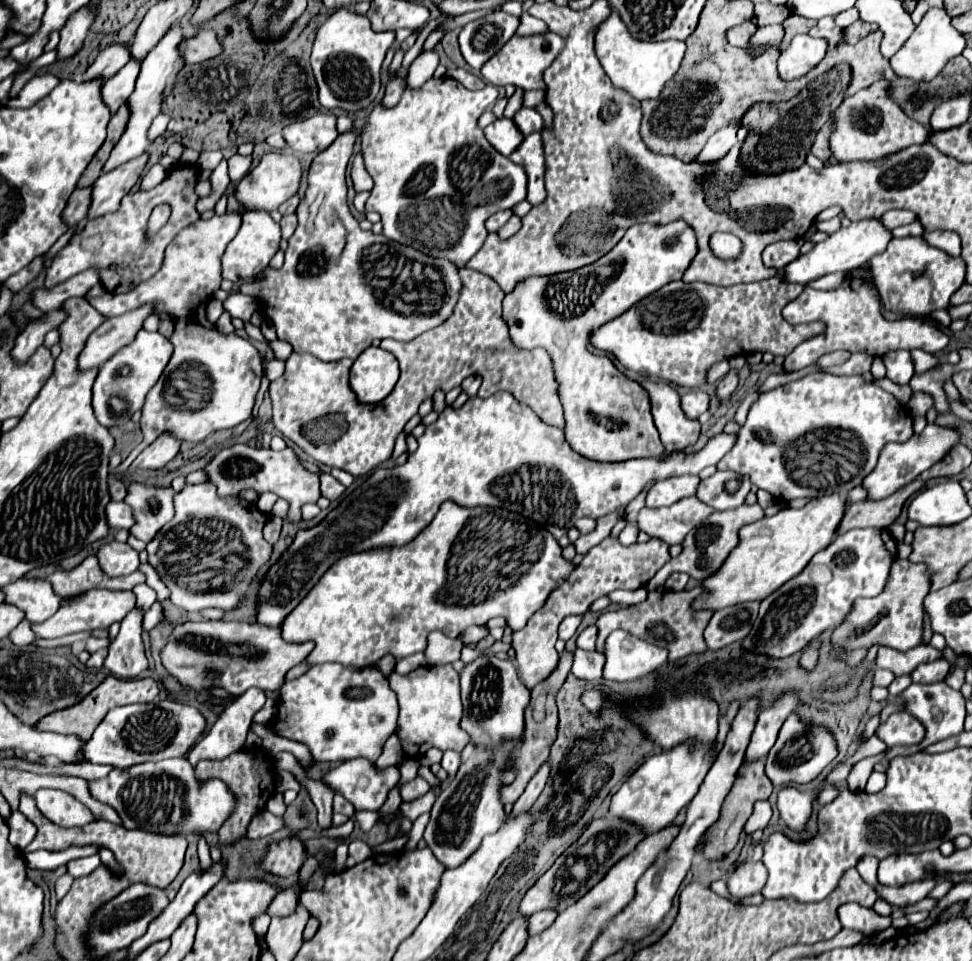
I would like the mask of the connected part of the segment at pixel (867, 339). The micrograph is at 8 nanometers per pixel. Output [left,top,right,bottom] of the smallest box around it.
[783,266,949,372]

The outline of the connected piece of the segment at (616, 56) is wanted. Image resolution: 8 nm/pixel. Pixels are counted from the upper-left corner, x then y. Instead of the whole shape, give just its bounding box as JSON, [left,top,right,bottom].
[594,12,685,102]

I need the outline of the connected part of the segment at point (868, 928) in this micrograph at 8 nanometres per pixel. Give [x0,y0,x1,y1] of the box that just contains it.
[837,902,892,936]

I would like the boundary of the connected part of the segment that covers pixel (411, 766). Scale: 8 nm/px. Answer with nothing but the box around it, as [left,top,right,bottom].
[399,758,419,784]

